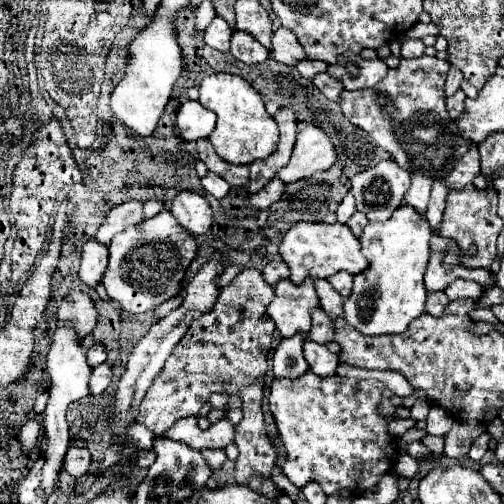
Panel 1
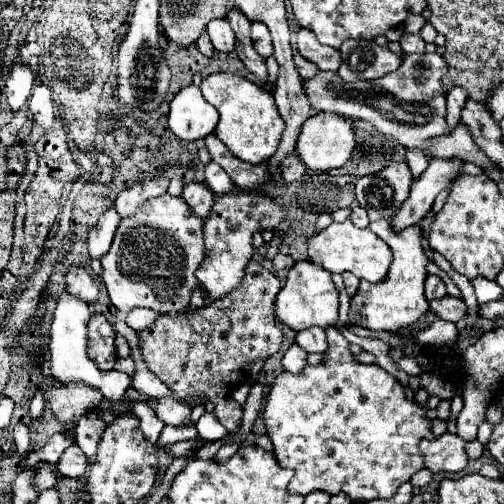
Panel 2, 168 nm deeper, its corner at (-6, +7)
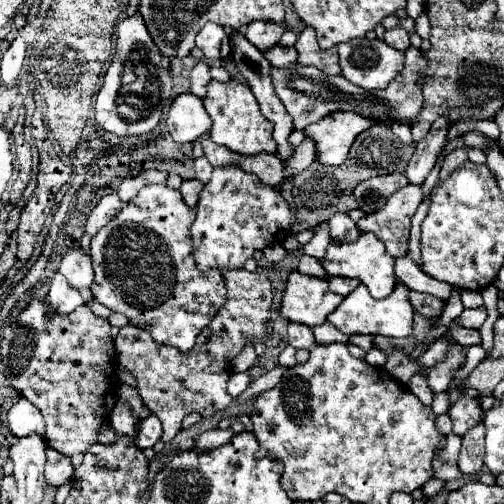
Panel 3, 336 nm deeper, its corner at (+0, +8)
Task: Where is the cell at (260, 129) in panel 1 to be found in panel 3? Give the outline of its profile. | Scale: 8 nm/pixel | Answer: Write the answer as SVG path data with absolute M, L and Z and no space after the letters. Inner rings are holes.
M231 78L229 82L217 82L211 80L207 84L207 96L203 100L203 106L207 110L207 114L213 120L211 126L211 140L219 146L225 146L237 154L259 154L259 152L267 152L267 154L275 154L277 152L277 142L273 140L273 124L269 124L269 120L265 120L265 116L259 112L259 104L251 92L251 88L235 78Z

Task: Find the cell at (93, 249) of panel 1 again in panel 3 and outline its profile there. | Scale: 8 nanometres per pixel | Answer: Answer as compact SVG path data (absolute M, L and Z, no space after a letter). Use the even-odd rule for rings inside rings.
M117 192L109 194L109 196L103 196L99 200L99 204L95 206L95 210L89 214L87 218L87 234L89 236L95 236L113 216L117 216L117 212L123 208Z

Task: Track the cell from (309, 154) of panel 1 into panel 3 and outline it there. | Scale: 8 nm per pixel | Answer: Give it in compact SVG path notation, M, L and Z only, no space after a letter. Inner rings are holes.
M333 112L321 122L305 128L305 136L315 142L317 162L339 166L345 162L357 134L367 130L371 124L369 118L355 112Z

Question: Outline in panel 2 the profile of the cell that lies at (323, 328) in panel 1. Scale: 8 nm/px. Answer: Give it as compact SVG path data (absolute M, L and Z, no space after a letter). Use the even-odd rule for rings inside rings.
M327 327L327 351L321 365L306 365L303 371L281 373L265 401L263 423L267 435L275 447L275 457L281 467L293 469L289 491L295 495L309 495L313 491L325 491L329 495L347 493L355 503L367 503L373 499L391 499L399 485L411 479L413 473L425 467L419 443L423 439L435 439L431 421L425 417L427 403L417 405L405 397L403 385L379 365L359 363L351 351L347 339L337 327Z

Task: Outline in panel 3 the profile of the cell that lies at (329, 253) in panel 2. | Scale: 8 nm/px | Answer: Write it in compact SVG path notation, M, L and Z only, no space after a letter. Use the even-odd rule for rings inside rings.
M363 232L355 242L349 242L349 244L341 244L341 242L331 240L325 258L321 258L319 262L331 276L359 278L369 288L373 298L389 296L395 288L395 282L397 282L395 272L393 272L395 258L391 258L385 252L385 244L381 244L381 240L377 240L377 236L373 236L371 232Z

